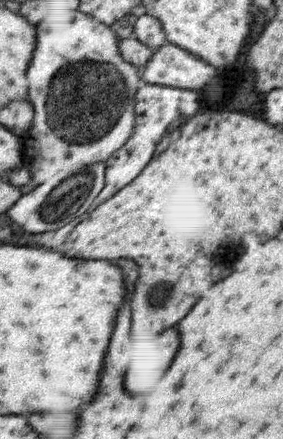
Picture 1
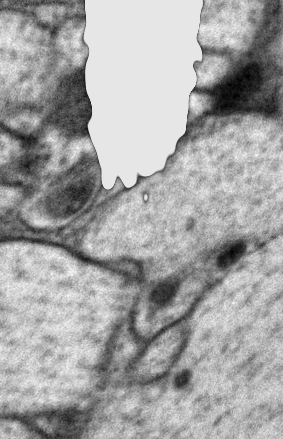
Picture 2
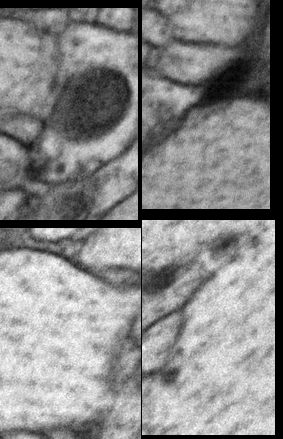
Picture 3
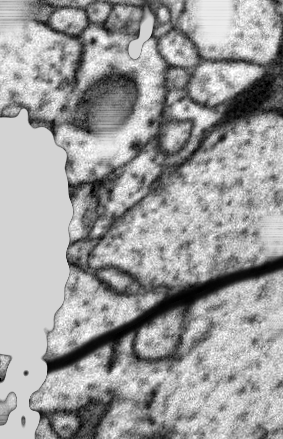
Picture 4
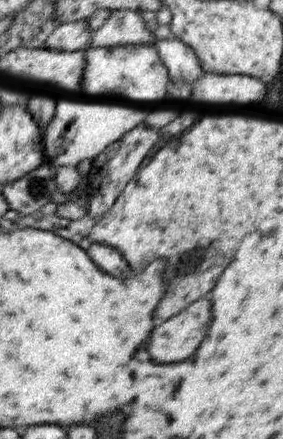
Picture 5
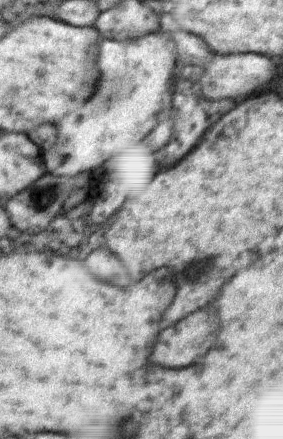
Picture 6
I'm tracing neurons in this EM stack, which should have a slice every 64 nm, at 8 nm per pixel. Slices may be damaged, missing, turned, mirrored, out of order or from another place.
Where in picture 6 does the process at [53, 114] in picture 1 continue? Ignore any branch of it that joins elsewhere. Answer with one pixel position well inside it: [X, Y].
[136, 80]

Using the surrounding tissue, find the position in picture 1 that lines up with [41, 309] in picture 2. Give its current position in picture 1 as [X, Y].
[35, 314]

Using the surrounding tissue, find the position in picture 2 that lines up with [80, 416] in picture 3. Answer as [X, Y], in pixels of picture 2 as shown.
[76, 406]

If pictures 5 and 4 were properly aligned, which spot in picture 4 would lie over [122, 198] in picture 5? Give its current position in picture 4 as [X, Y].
[126, 221]

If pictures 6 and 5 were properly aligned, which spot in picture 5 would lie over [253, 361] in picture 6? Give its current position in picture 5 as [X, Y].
[255, 347]

